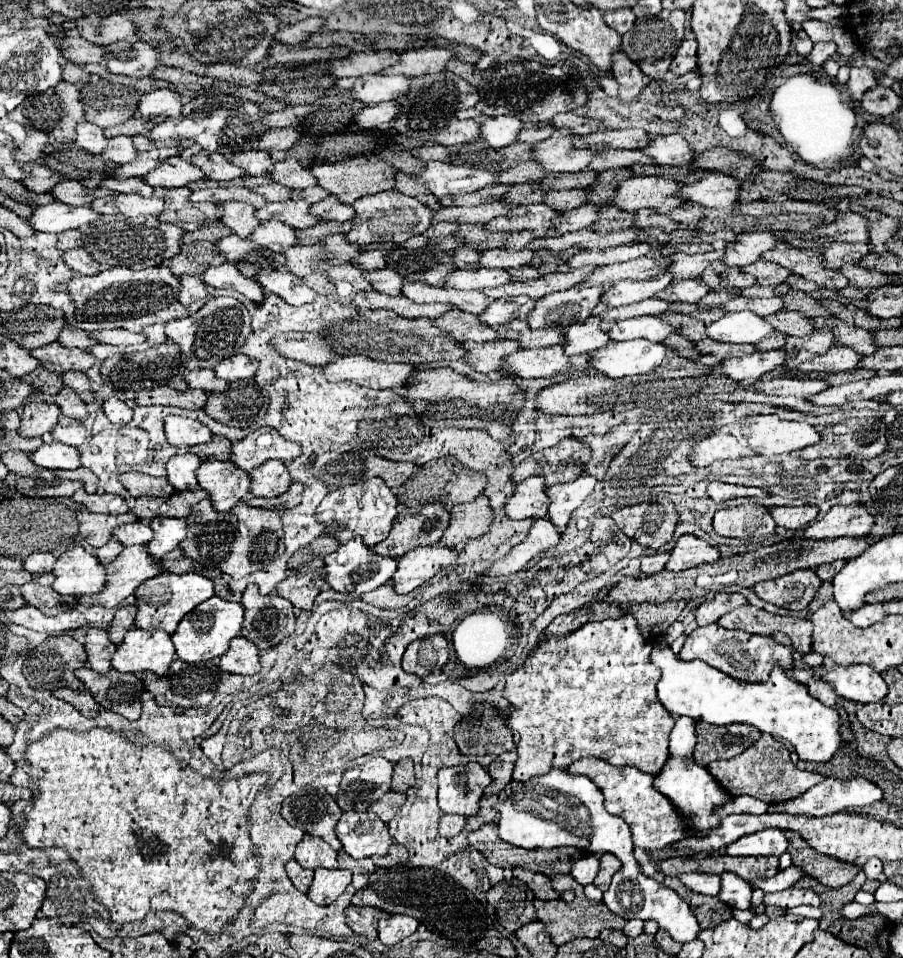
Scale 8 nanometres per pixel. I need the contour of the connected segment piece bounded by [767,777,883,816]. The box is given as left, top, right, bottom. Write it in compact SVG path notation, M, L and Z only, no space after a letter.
M856 777L851 781L841 781L833 778L826 778L822 783L812 787L804 796L771 804L767 812L789 814L808 814L808 816L826 816L840 811L856 810L862 806L871 805L883 799L883 792L875 784L864 777Z

